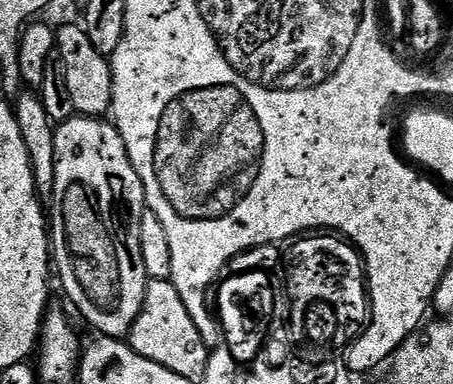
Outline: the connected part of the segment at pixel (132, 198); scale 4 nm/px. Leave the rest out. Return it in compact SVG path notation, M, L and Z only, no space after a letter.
M76 115L70 117L68 121L62 122L55 130L55 182L51 188L49 198L49 240L53 250L53 265L57 270L57 281L63 284L63 289L67 292L67 297L79 308L79 313L96 329L96 334L113 337L126 338L131 332L133 323L143 306L147 282L149 280L145 271L145 259L141 259L141 219L143 211L147 208L147 196L143 190L141 179L125 151L125 143L121 135L116 131L114 124L110 120L98 117L84 117Z

